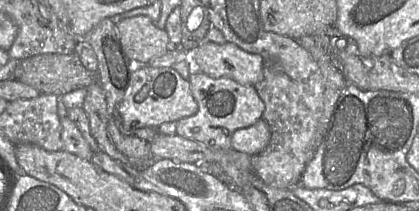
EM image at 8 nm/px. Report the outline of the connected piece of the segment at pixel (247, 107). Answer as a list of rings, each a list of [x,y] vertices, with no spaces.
[[[203,72],[190,73],[189,82],[191,93],[198,104],[198,111],[192,116],[177,121],[176,135],[178,136],[197,141],[209,148],[230,149],[233,133],[237,129],[253,125],[263,116],[265,104],[254,86],[242,85],[227,77],[212,78]]]

